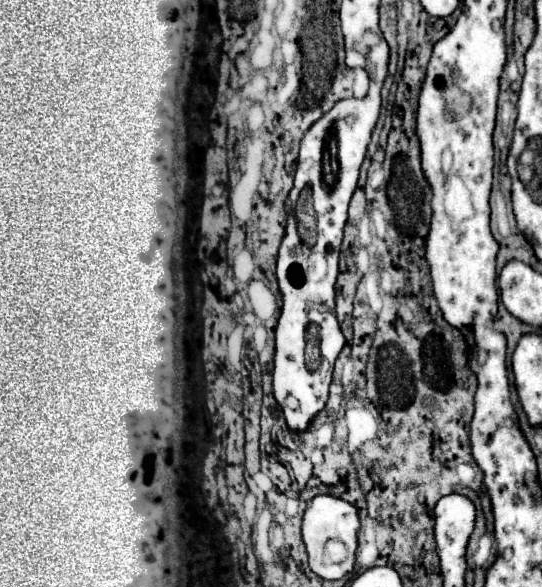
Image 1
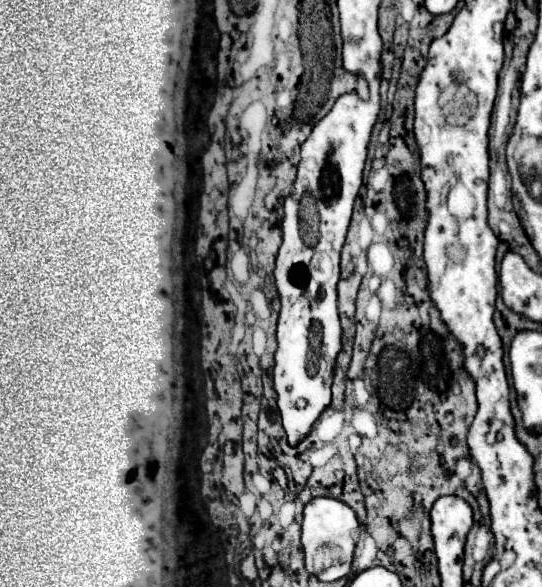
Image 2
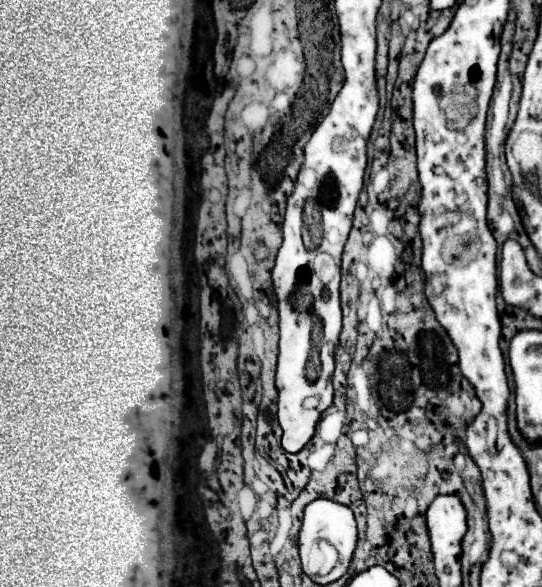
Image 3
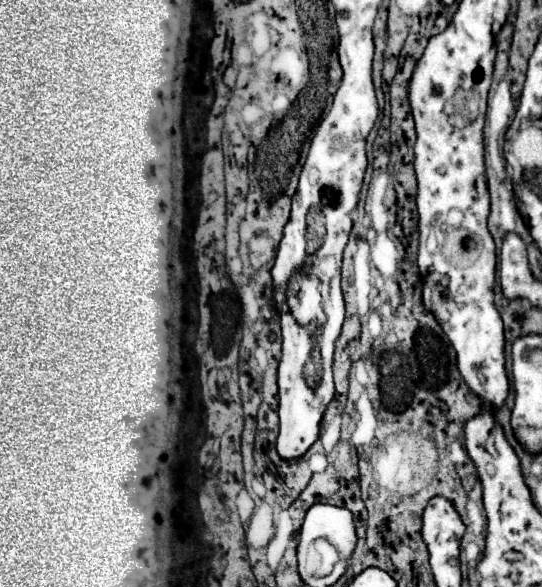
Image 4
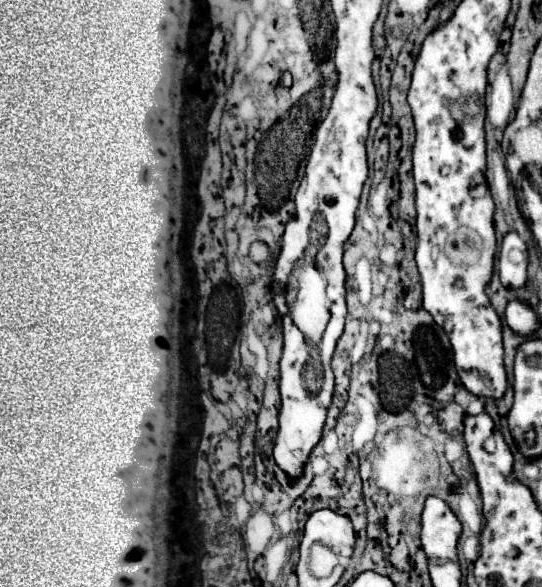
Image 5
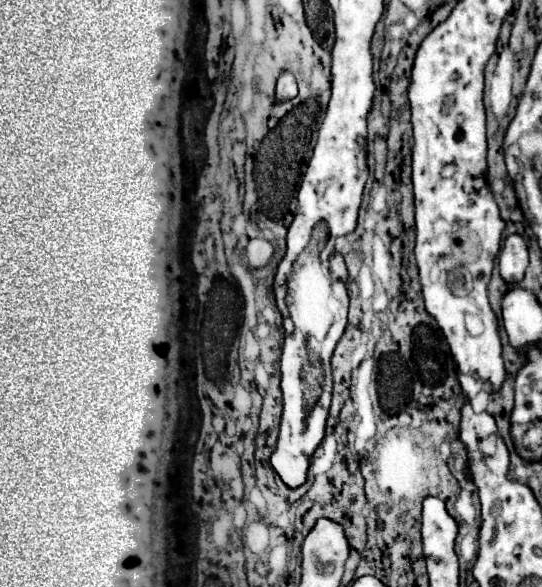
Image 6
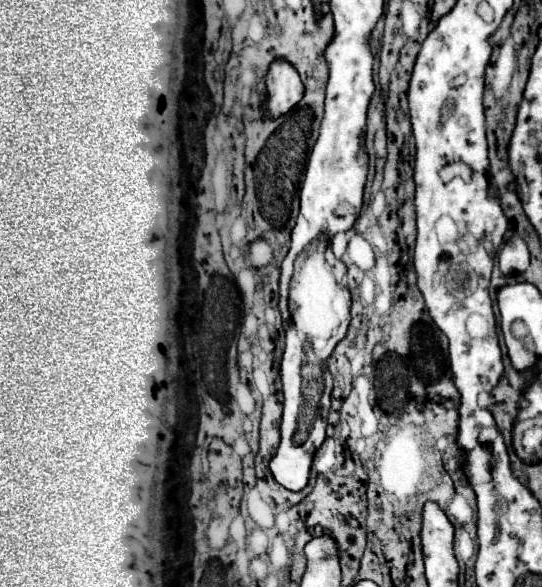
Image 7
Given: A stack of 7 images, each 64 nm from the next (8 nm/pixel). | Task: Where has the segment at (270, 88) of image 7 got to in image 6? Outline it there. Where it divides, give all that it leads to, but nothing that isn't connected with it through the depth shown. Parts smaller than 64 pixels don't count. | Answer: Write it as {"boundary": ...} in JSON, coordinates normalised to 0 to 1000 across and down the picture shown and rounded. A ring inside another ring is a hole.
{"boundary":[[[520,123],[517,133],[513,133],[513,143],[509,143],[509,167],[513,167],[513,170],[531,170],[531,167],[539,167],[542,160],[550,160],[542,129],[539,129],[535,123]]]}

